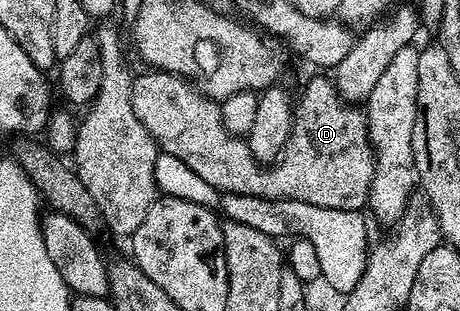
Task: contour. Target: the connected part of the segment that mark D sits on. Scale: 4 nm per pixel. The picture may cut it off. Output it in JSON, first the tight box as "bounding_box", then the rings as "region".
{"bounding_box":[131,68,375,211],"region":[[[154,68],[146,71],[148,74],[136,73],[131,79],[131,99],[133,100],[133,112],[137,112],[137,120],[141,120],[141,124],[145,124],[145,128],[149,132],[149,136],[153,136],[153,140],[159,146],[160,151],[177,156],[178,159],[197,172],[202,180],[211,184],[213,188],[225,193],[241,193],[245,196],[255,196],[261,198],[292,198],[293,200],[304,201],[308,204],[321,205],[323,208],[335,209],[351,209],[362,211],[368,205],[371,196],[371,185],[373,184],[373,172],[375,171],[375,150],[371,147],[371,137],[367,131],[367,115],[358,105],[347,102],[337,92],[334,81],[330,77],[315,78],[303,90],[303,95],[297,98],[293,106],[293,121],[291,124],[291,141],[287,147],[283,149],[283,153],[278,159],[270,164],[258,162],[253,156],[253,152],[247,146],[246,141],[238,134],[231,134],[229,128],[225,128],[223,117],[221,116],[221,105],[214,98],[207,98],[203,95],[202,89],[195,90],[190,81],[181,78],[177,74],[167,74],[163,70]]]}

